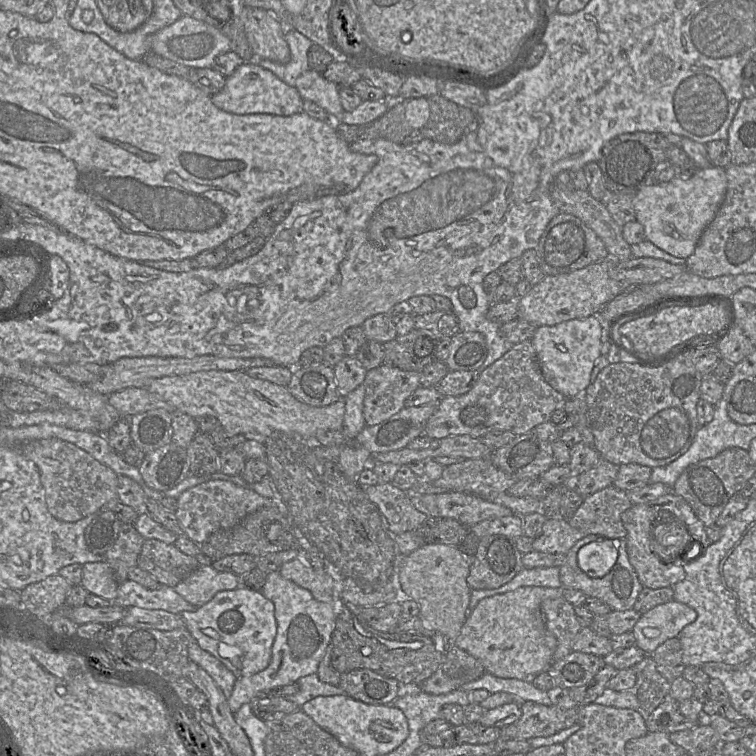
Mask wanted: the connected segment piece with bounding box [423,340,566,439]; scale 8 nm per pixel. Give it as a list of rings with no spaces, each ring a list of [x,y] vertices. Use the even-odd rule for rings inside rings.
[[[531,340],[508,350],[486,368],[472,389],[460,396],[442,397],[429,418],[424,435],[430,439],[469,435],[482,438],[490,431],[509,431],[516,436],[532,431],[537,425],[548,422],[553,412],[566,397],[552,388],[544,379]]]

